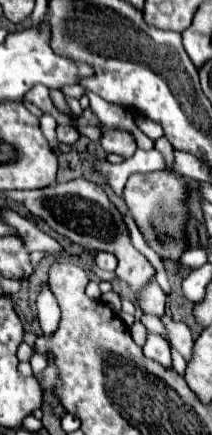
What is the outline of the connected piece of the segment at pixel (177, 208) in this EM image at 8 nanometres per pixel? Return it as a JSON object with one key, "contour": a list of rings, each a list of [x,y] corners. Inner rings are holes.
{"contour":[[[156,171],[156,173],[134,173],[128,177],[124,187],[124,201],[138,225],[138,231],[146,239],[146,243],[156,251],[156,255],[166,263],[178,263],[182,253],[188,249],[186,223],[188,223],[188,185],[184,177],[172,171]]]}

